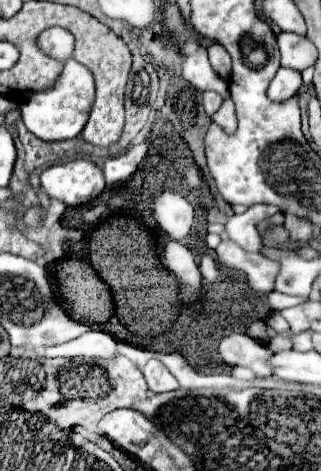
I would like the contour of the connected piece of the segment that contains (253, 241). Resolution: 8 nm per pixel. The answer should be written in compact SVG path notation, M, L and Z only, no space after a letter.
M256 204L250 206L244 214L234 214L228 224L226 224L226 232L230 236L230 240L234 240L236 244L240 244L242 248L250 250L250 252L258 252L262 246L260 234L258 234L258 224L270 216L274 216L278 212L278 208L274 206L266 206L266 204Z

